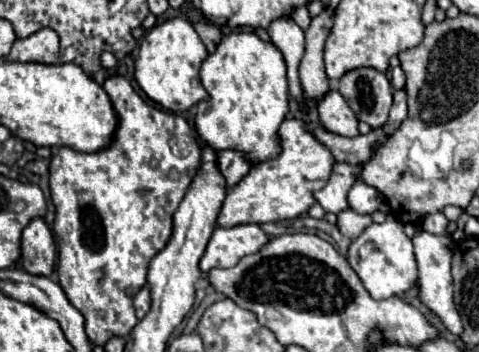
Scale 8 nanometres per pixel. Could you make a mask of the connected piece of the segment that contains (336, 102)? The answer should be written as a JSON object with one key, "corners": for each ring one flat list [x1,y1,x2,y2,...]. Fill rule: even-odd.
{"corners":[[330,91,318,103,320,103,320,107,318,107,320,121,328,131,342,135,342,137,360,135,358,117,354,115,354,111,348,107,348,103,344,101,344,97,338,91]]}

